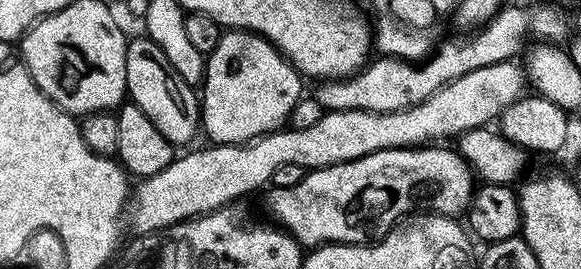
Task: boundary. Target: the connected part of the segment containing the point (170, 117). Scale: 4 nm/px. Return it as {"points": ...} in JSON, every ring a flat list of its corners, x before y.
{"points":[[144,34,130,39,126,46,127,54,127,86,125,87,128,99,155,125,155,130,167,138,174,146,189,144,193,135,199,132,199,121,201,110,199,107,199,96,194,85,188,84,181,77,171,62,155,46,155,42]]}

